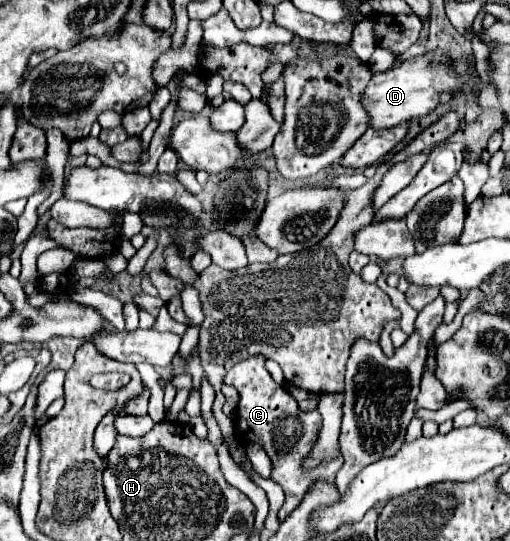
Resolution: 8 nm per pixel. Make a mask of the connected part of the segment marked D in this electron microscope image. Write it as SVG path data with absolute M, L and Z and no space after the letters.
M424 54L414 60L402 62L398 68L390 68L382 74L374 74L362 94L362 106L366 106L366 114L370 114L370 128L392 128L410 118L418 118L428 114L438 106L440 94L456 86L458 76L454 70L444 66L446 60L438 54Z

